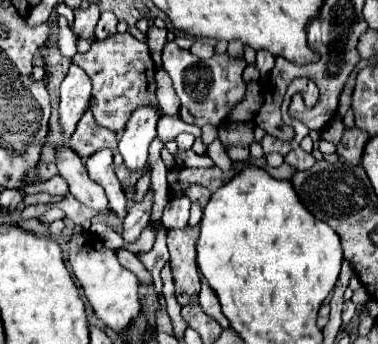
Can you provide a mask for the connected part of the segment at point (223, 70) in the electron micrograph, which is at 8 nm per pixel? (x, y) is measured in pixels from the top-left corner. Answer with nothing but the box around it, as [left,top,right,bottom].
[162,42,246,126]

